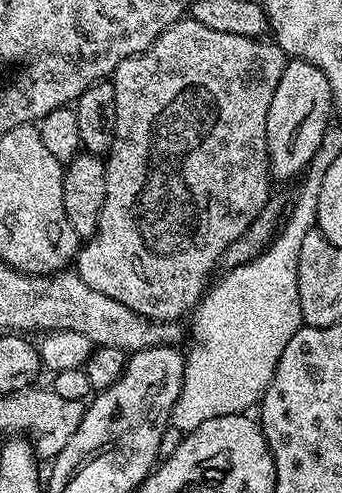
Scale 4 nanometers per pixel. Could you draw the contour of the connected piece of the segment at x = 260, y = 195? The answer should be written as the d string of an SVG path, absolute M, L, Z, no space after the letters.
M180 19L174 21L144 53L125 59L115 68L113 80L117 91L117 119L111 151L105 157L105 207L101 207L101 219L95 233L86 238L73 262L74 272L81 279L85 279L85 283L89 283L93 291L101 291L101 295L117 299L117 303L133 309L137 315L151 321L178 322L183 319L179 317L188 316L189 309L183 305L175 305L179 301L175 294L175 284L187 285L190 281L205 280L228 245L251 228L257 215L261 215L267 202L272 200L271 160L267 158L267 116L269 103L273 103L273 91L277 91L277 83L281 83L281 75L288 60L287 54L270 40L229 35L225 31L213 31L213 27L201 27L201 23L190 19Z

